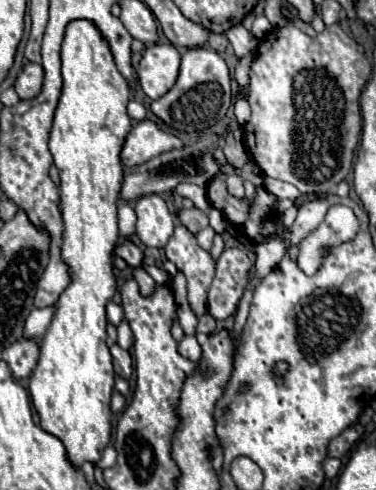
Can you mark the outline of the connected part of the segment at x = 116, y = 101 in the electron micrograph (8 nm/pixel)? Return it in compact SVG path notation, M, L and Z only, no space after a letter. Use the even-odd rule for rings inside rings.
M77 19L69 21L65 27L65 37L61 43L61 75L63 75L63 91L59 105L55 109L55 121L51 127L49 151L55 159L55 167L61 177L61 207L63 207L63 259L71 267L71 285L61 293L55 301L57 313L43 335L41 353L35 371L31 373L28 391L33 407L39 413L41 427L55 435L67 451L67 459L73 467L81 467L85 461L97 463L101 459L101 451L107 447L111 439L111 391L115 387L115 373L111 363L111 353L105 343L107 333L107 317L105 305L115 295L115 277L113 277L113 247L119 239L117 229L117 201L123 179L123 165L119 159L125 135L131 129L131 119L127 115L129 101L129 83L117 71L113 53L109 43L101 37L101 31L93 21Z

